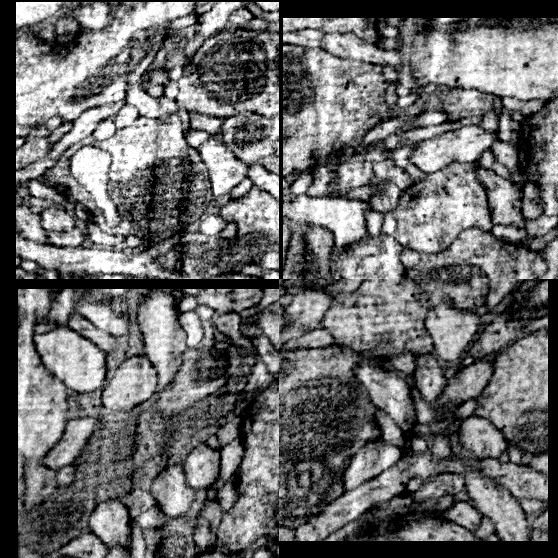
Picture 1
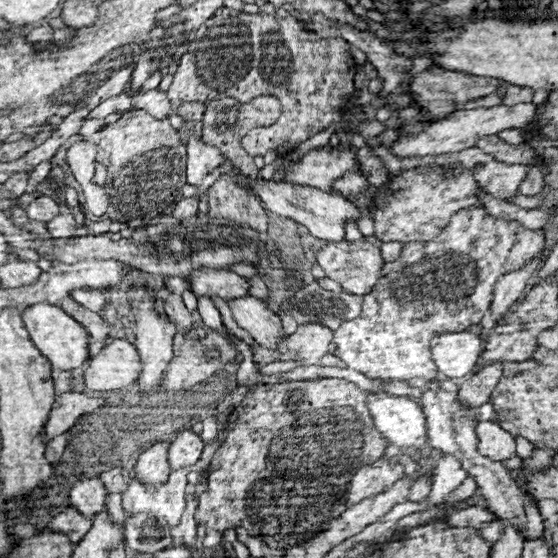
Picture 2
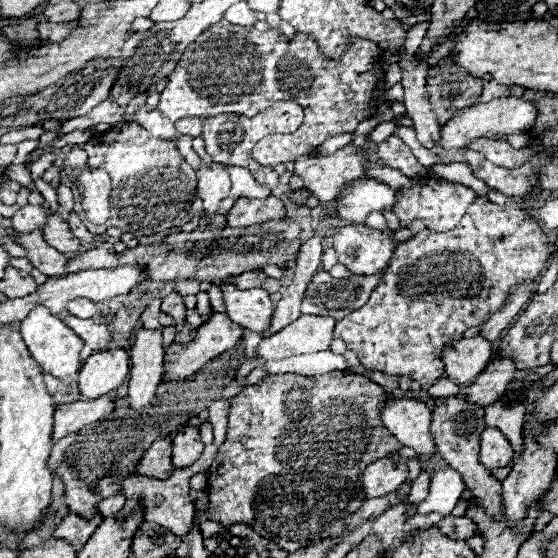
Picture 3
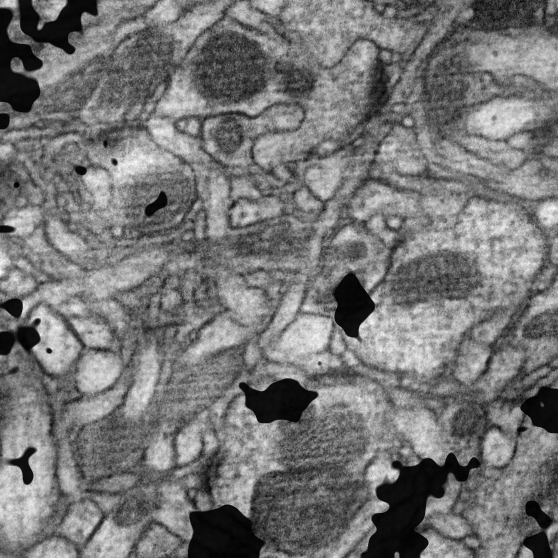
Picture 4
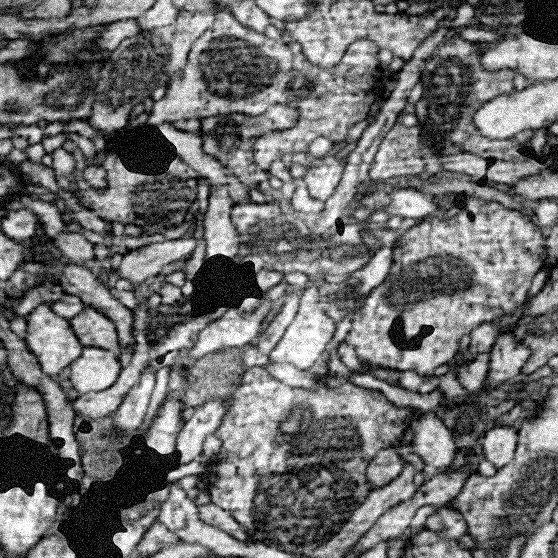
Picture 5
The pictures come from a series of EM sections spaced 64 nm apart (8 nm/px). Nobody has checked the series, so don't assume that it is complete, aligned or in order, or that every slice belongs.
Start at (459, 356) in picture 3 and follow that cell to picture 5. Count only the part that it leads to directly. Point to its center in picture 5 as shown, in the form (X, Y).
(474, 374)

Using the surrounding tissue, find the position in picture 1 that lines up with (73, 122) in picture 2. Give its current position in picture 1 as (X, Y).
(79, 127)

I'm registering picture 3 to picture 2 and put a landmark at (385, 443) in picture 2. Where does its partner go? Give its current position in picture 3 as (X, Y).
(392, 441)

